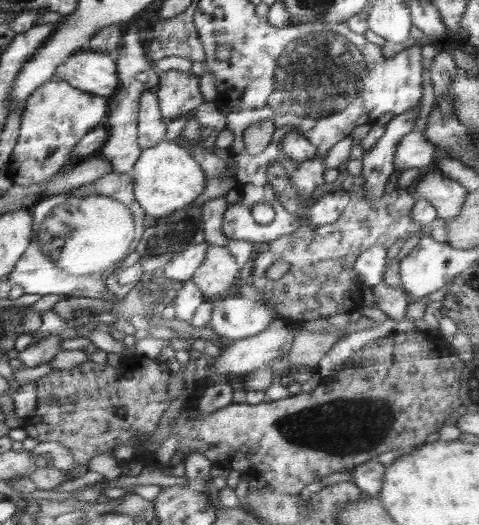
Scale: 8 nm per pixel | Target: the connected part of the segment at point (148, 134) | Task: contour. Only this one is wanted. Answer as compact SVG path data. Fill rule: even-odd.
M147 89L143 93L139 124L139 143L143 150L153 148L167 140L167 124L163 120L159 95Z

